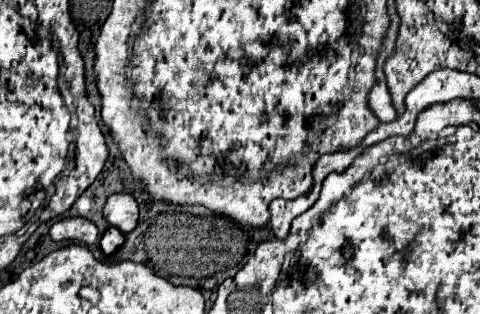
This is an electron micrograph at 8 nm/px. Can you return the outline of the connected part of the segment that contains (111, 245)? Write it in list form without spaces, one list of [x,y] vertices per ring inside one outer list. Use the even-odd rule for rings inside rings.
[[[109,228],[105,234],[103,234],[103,238],[101,238],[101,242],[99,242],[99,246],[101,246],[101,250],[105,252],[105,254],[113,254],[121,244],[125,242],[125,236],[123,236],[123,232],[119,232],[117,228]]]

